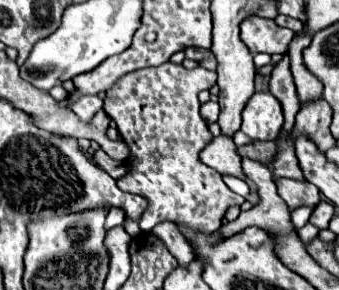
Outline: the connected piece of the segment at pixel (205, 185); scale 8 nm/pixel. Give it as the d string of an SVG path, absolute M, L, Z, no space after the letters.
M166 62L156 68L134 70L106 92L104 112L116 122L122 140L130 148L126 160L128 172L118 178L120 190L152 194L156 210L168 212L214 210L243 204L245 199L224 184L222 174L200 160L200 152L212 142L212 134L198 112L198 94L214 84L216 72L202 66L186 70L182 64Z

